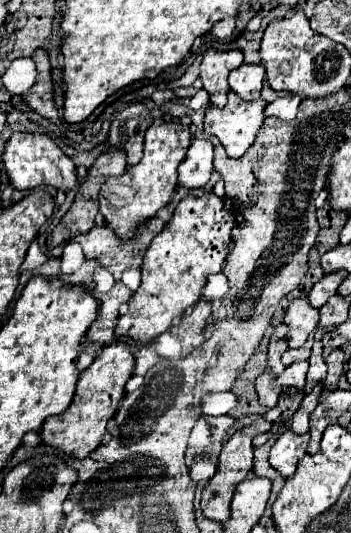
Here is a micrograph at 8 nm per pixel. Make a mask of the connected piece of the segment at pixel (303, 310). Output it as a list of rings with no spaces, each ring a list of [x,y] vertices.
[[[296,298],[286,314],[284,314],[284,324],[288,324],[288,344],[290,348],[300,348],[310,332],[318,326],[318,310],[308,304],[306,298]]]

